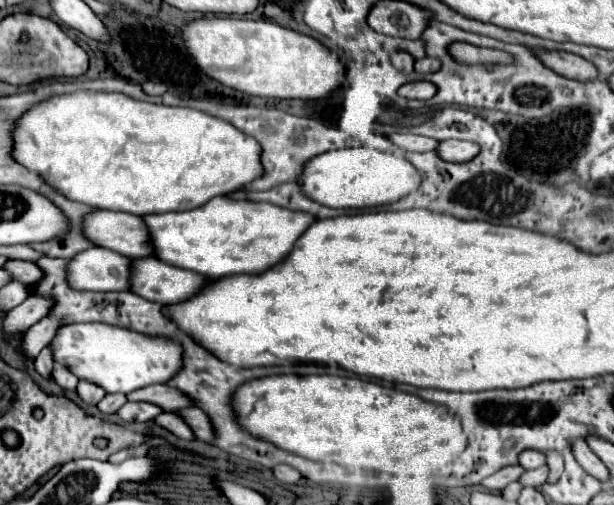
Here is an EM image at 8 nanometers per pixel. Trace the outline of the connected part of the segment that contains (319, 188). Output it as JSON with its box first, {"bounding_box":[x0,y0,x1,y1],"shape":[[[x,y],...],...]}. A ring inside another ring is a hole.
{"bounding_box":[296,147,420,209],"shape":[[[358,147],[328,151],[308,159],[296,183],[308,199],[314,199],[320,205],[332,209],[362,209],[396,203],[420,185],[420,173],[414,171],[414,167],[404,157]]]}

